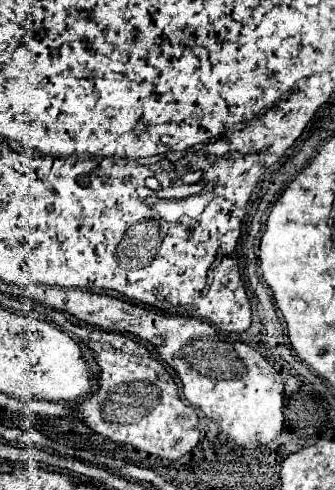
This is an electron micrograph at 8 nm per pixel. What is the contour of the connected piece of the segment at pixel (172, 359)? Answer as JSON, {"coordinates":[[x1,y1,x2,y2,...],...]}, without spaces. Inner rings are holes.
{"coordinates":[[35,285,25,289,33,295,33,299,49,305,51,309,65,311,79,321,101,329,131,333,153,345,159,357,179,375,183,383,183,397,213,419,213,423,243,449,265,445,285,431,283,379,277,367,251,345,223,341,211,323,195,317,159,315,143,305,81,289,59,289,53,285]]}

